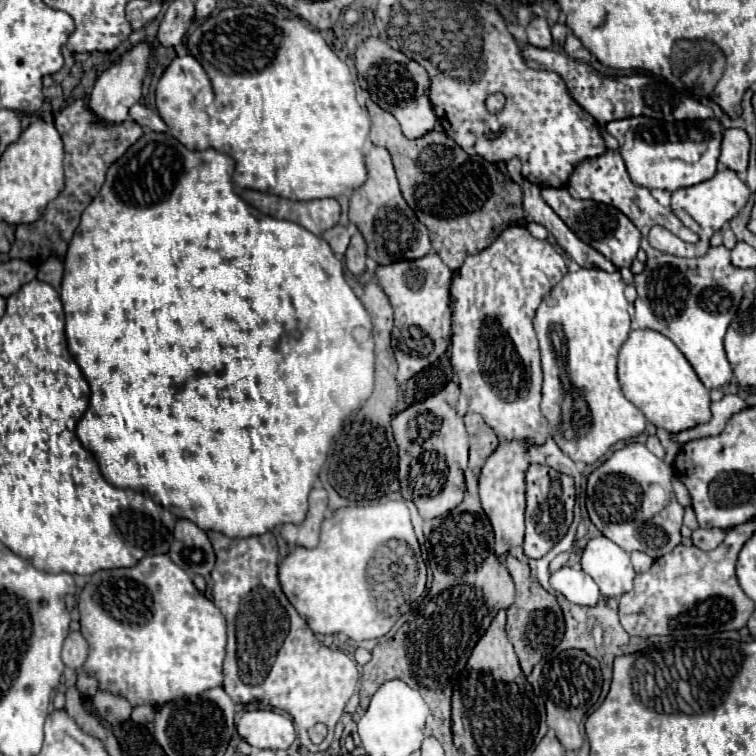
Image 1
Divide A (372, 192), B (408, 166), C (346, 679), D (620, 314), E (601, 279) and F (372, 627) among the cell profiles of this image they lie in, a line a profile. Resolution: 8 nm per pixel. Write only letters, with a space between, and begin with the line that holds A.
A
B
C
D E
F

